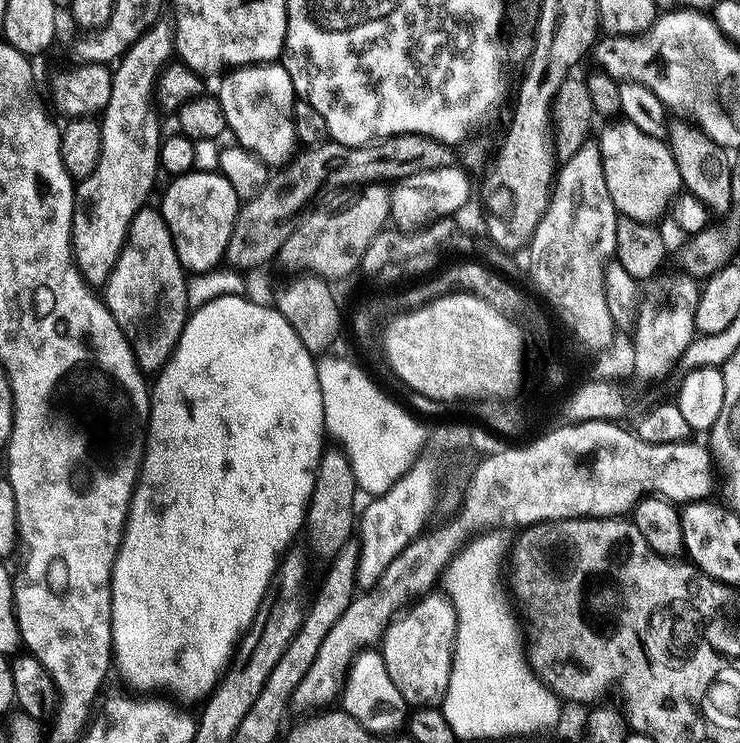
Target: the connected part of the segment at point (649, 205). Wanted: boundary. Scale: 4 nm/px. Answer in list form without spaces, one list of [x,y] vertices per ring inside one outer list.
[[[612,122],[608,129],[598,137],[600,153],[602,154],[602,170],[606,174],[606,190],[610,190],[610,198],[614,202],[620,216],[629,216],[647,224],[659,221],[664,211],[673,207],[677,196],[681,195],[682,185],[678,166],[672,157],[664,140],[654,138],[650,134],[642,134],[638,126],[627,122]]]

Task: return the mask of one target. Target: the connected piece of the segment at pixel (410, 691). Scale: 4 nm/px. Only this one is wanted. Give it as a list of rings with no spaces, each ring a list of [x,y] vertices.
[[[429,594],[413,603],[403,614],[397,615],[385,631],[380,651],[388,674],[402,698],[412,708],[439,707],[449,686],[449,672],[452,669],[452,649],[456,641],[456,611],[447,595]]]

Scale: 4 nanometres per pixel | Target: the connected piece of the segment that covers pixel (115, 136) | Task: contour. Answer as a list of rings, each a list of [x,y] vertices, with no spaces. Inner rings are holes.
[[[156,31],[145,32],[115,65],[110,102],[99,121],[101,156],[93,172],[81,179],[74,188],[76,201],[72,211],[72,259],[84,277],[84,283],[96,290],[103,289],[107,284],[134,214],[149,203],[148,195],[156,188],[154,174],[158,167],[158,152],[155,147],[148,148],[144,141],[144,123],[148,120],[148,100],[150,104],[156,77],[169,63],[174,52],[173,33]]]

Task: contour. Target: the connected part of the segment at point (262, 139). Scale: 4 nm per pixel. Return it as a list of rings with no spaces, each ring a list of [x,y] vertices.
[[[283,63],[249,64],[231,69],[224,78],[218,99],[227,131],[236,135],[235,143],[251,153],[257,161],[276,164],[272,166],[287,164],[298,148],[293,116],[298,97]]]

